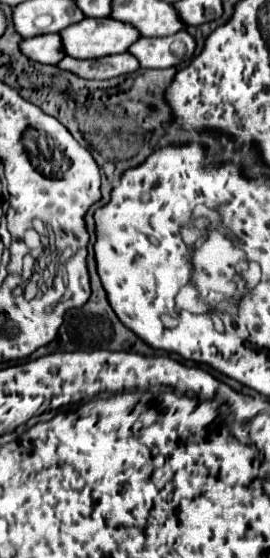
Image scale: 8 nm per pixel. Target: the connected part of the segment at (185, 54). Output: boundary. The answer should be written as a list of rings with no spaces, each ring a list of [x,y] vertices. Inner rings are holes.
[[[179,31],[169,37],[141,37],[131,45],[129,53],[139,59],[141,67],[167,69],[193,57],[195,37],[187,31]]]

